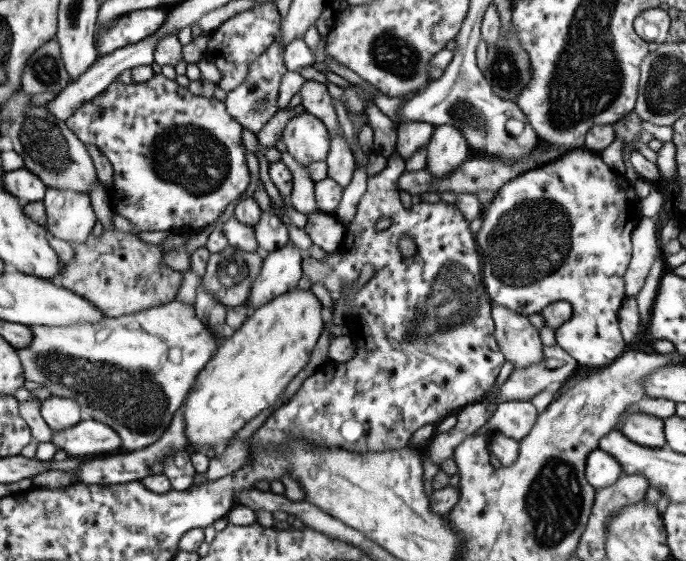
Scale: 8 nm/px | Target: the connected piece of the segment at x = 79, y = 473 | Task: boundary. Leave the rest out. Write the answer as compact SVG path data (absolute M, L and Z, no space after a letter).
M183 406L174 412L169 426L153 444L135 450L135 452L129 452L129 454L115 454L115 456L95 458L95 460L91 460L91 456L89 456L83 459L83 463L80 463L77 469L69 470L69 474L75 476L80 484L108 486L113 484L126 484L135 480L140 481L145 476L149 476L149 474L161 473L163 457L166 457L171 452L186 452L186 447L188 446L187 441L189 440L185 438L185 434L182 434L183 416L181 416L181 409L183 409Z

